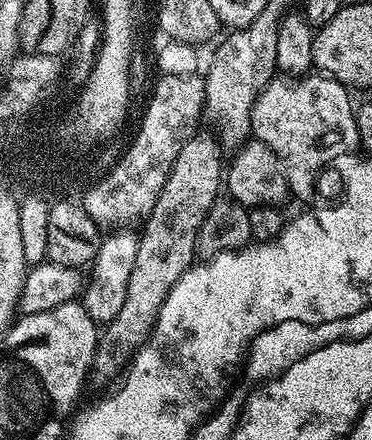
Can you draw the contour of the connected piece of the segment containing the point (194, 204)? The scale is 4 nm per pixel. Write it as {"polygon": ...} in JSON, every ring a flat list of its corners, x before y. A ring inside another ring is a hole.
{"polygon":[[195,132,180,147,172,163,172,171,140,229,136,263,128,278,128,295,120,315,101,330,98,351,94,354,93,372,110,377,123,368,124,362,150,335,159,307,168,291,190,270,196,261,196,239,208,211,219,200,224,185,224,150,217,136],[219,189,219,193,218,193],[123,360,123,361,122,361]]}

